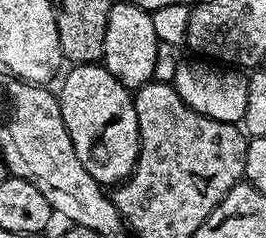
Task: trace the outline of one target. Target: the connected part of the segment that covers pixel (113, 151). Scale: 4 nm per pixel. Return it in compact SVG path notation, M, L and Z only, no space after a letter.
M102 63L75 65L69 71L56 96L64 127L68 127L72 147L76 147L76 159L102 186L117 186L133 173L138 158L138 124L131 90L121 85Z

